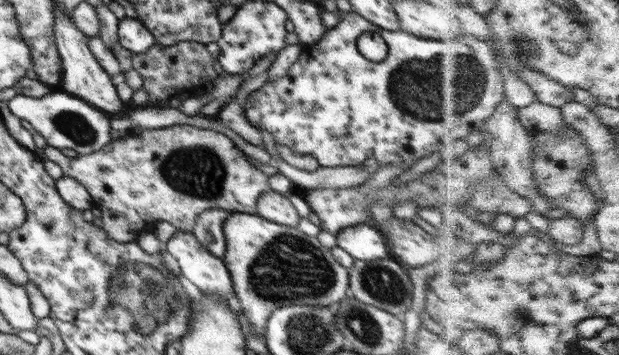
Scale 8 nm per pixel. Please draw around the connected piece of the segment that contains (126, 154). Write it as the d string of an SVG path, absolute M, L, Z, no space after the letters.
M177 124L174 126L159 128L159 129L145 129L143 132L135 136L130 136L129 138L122 138L121 140L111 140L104 148L97 150L96 152L91 152L91 154L78 155L76 158L68 158L64 156L59 149L53 146L47 146L45 148L45 157L47 160L57 164L62 169L62 174L69 178L77 180L88 193L92 196L93 205L99 208L99 214L101 214L102 228L105 230L106 236L115 240L115 242L127 242L137 241L137 237L145 233L145 230L151 226L151 222L155 224L156 221L166 220L173 224L177 229L181 231L191 232L193 225L195 225L195 219L197 215L203 213L207 209L221 209L229 210L229 212L239 213L239 212L249 212L249 214L255 214L257 210L257 200L262 196L264 192L271 191L269 185L269 177L267 174L257 170L249 158L230 140L221 134L221 132L214 132L213 130L205 130L195 126L189 126L187 124Z

